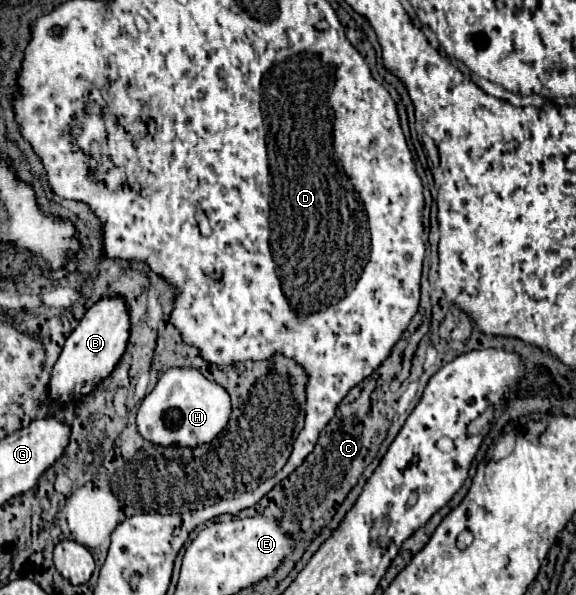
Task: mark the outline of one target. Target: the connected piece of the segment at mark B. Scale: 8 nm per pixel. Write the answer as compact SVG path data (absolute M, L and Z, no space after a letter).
M122 296L100 298L80 320L78 328L68 336L64 350L54 366L54 374L48 386L52 400L60 404L76 402L82 396L90 394L98 382L102 382L118 364L120 356L126 350L130 336L130 316Z

